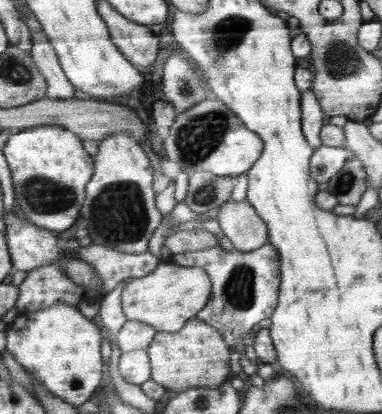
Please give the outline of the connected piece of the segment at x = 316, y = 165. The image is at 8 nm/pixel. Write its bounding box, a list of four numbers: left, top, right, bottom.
[310,146,356,183]

